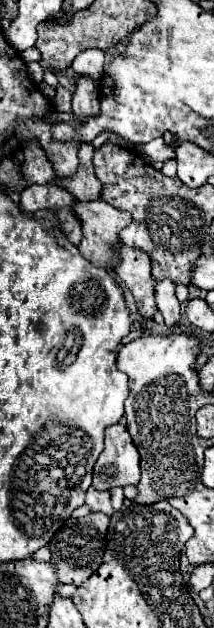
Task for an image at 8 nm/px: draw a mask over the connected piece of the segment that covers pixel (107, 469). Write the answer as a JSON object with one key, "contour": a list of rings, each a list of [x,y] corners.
{"contour":[[[123,424],[105,430],[105,450],[93,470],[93,488],[111,490],[115,486],[139,484],[139,452]]]}

